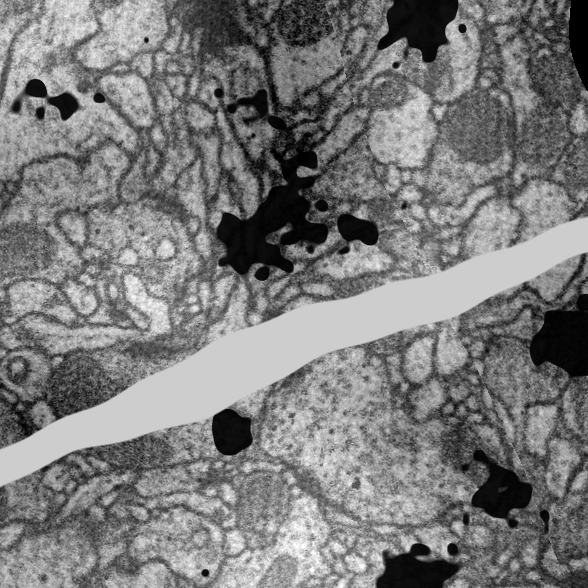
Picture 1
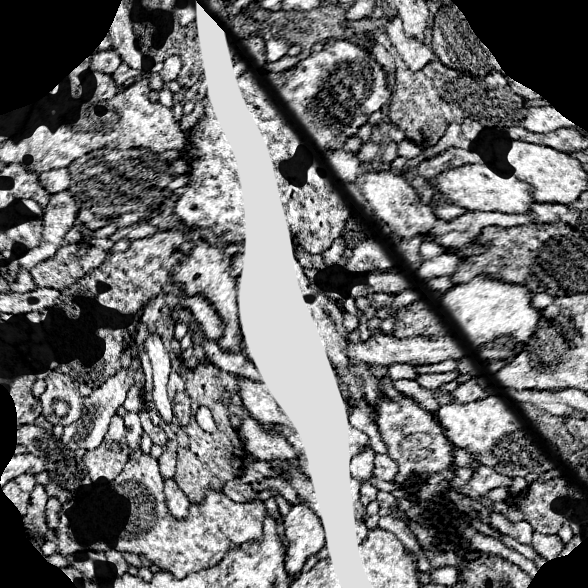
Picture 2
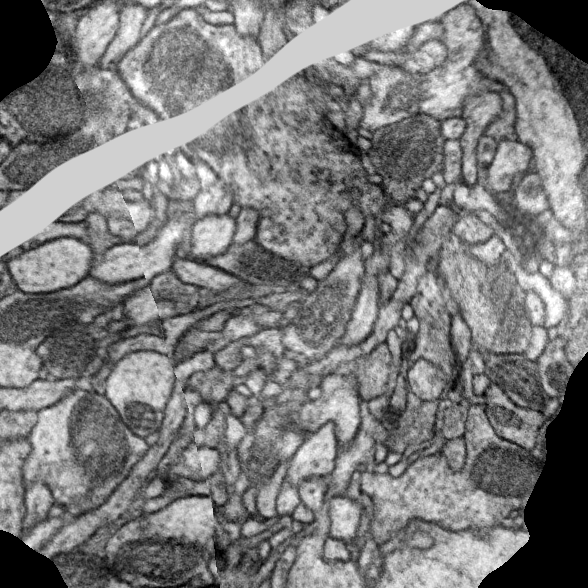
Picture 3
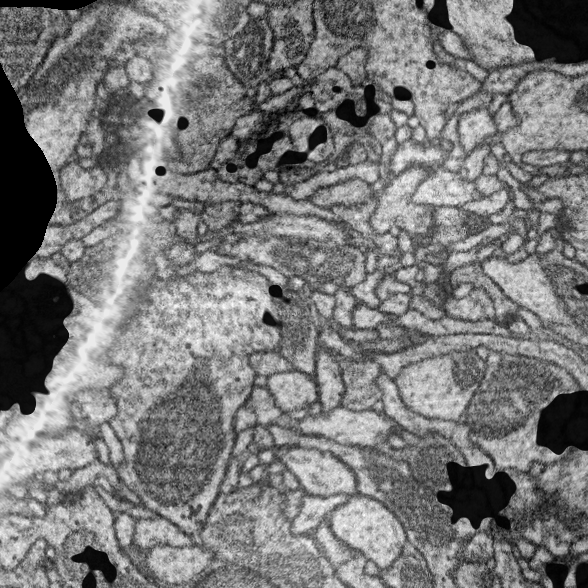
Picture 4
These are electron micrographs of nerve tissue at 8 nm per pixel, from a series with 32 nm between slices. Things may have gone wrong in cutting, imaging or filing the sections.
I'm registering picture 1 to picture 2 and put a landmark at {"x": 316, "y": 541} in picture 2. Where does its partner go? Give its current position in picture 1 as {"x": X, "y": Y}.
{"x": 136, "y": 81}

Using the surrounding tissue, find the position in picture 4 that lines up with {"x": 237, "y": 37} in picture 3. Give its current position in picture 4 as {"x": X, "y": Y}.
{"x": 119, "y": 412}

